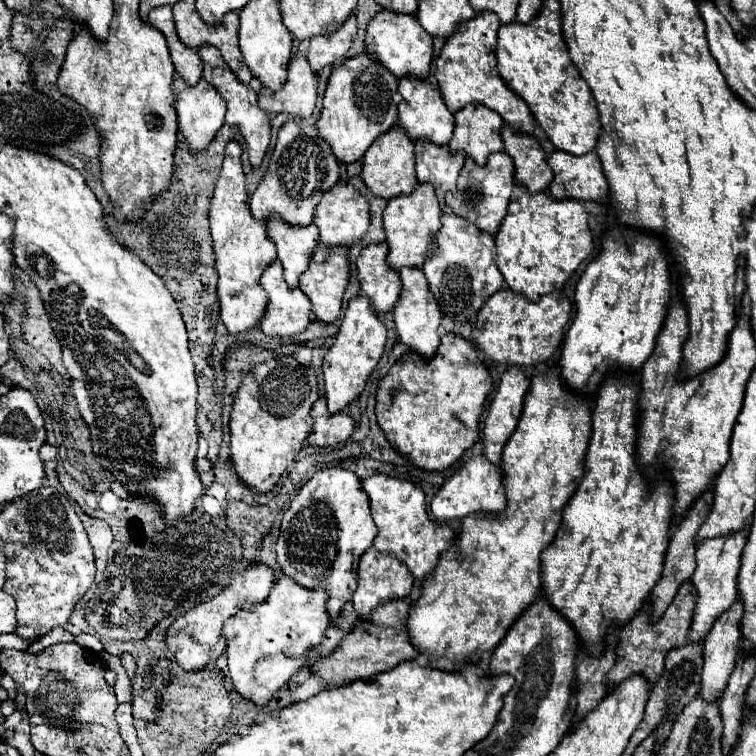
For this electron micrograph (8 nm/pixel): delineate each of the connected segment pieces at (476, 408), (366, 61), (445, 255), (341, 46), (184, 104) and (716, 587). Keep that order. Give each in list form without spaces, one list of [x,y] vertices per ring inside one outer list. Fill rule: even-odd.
[[[447,332],[441,338],[439,350],[427,362],[415,352],[407,352],[393,364],[389,374],[379,382],[375,414],[385,436],[395,440],[399,454],[407,456],[415,466],[423,470],[447,470],[463,456],[467,448],[479,440],[479,418],[491,390],[493,378],[479,360],[477,348],[459,334]]]
[[[365,52],[347,58],[343,64],[333,68],[323,96],[323,110],[317,120],[317,128],[325,142],[333,148],[339,162],[351,164],[363,158],[375,138],[397,122],[397,102],[401,100],[397,84],[399,80],[395,74],[385,70],[377,58],[371,58]]]
[[[451,212],[441,216],[441,224],[435,246],[423,264],[423,272],[443,316],[457,324],[473,322],[487,298],[503,288],[503,274],[495,264],[495,238]]]
[[[351,14],[333,34],[311,38],[311,46],[307,54],[311,68],[319,72],[323,66],[339,62],[351,48],[355,36],[357,36],[357,20],[355,14]]]
[[[175,76],[173,88],[177,94],[177,116],[179,116],[179,138],[183,138],[193,152],[199,152],[209,146],[209,142],[215,138],[217,130],[225,124],[225,100],[219,96],[219,92],[205,80],[201,78],[195,86],[187,86],[185,80]]]
[[[741,530],[737,534],[705,540],[697,546],[697,570],[691,578],[691,584],[697,590],[697,606],[695,606],[693,622],[691,622],[689,636],[687,636],[687,640],[691,644],[703,642],[707,638],[709,630],[713,628],[715,620],[723,612],[727,612],[729,606],[735,604],[735,600],[737,600],[737,572],[739,572],[741,552],[743,552],[745,540],[747,540],[747,532]]]

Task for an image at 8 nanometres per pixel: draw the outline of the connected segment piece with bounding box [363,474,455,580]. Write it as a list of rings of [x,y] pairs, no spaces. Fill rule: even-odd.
[[[375,474],[363,480],[363,490],[369,496],[371,516],[379,530],[373,546],[381,552],[395,554],[401,562],[407,564],[407,568],[413,572],[417,580],[431,574],[439,554],[453,544],[455,532],[449,524],[437,522],[427,514],[427,502],[421,486],[415,486],[413,482],[399,480],[387,474]]]

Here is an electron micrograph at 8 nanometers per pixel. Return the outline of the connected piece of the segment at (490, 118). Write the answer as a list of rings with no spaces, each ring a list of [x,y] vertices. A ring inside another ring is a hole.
[[[469,104],[455,112],[455,130],[449,148],[453,152],[465,150],[477,164],[483,164],[489,154],[503,150],[501,126],[503,120],[497,112],[483,104]]]

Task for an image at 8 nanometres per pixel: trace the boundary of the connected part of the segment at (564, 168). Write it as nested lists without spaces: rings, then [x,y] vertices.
[[[555,150],[549,156],[549,166],[555,172],[549,184],[549,196],[555,200],[601,200],[609,194],[609,186],[595,152],[573,156],[569,152]]]

